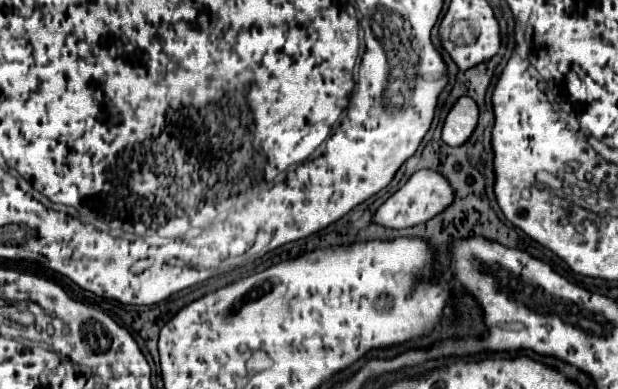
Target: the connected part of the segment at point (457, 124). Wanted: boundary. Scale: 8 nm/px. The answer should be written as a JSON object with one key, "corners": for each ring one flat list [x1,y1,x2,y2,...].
{"corners":[[462,96,450,110,444,130,442,130,442,140,448,146,462,146,464,142,470,140,472,132,476,130,478,124,478,106,472,98]]}

